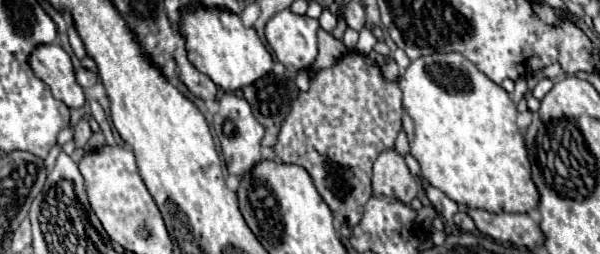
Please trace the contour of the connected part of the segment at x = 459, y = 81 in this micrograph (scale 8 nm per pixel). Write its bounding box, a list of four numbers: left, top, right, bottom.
[399,53,539,213]

